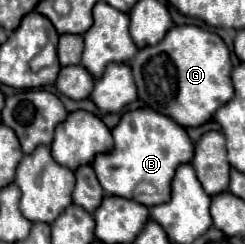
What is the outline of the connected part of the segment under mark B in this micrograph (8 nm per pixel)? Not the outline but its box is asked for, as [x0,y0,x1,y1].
[92,108,194,208]

